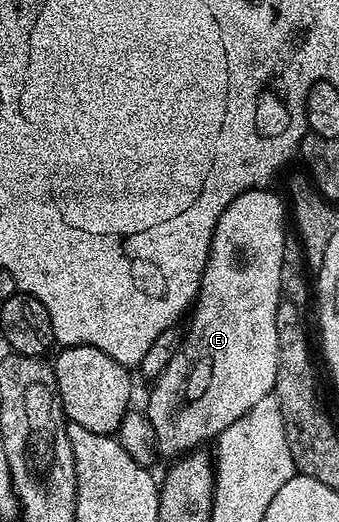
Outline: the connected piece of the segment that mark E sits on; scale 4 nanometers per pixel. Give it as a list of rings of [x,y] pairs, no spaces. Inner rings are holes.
[[[259,186],[240,194],[216,222],[198,295],[188,316],[190,329],[184,332],[182,344],[164,374],[153,381],[150,401],[144,405],[163,457],[177,458],[201,449],[228,430],[236,418],[248,416],[260,398],[273,393],[278,373],[276,310],[283,299],[280,266],[284,262],[284,242],[288,235],[288,208],[283,197],[281,200],[270,190]]]

